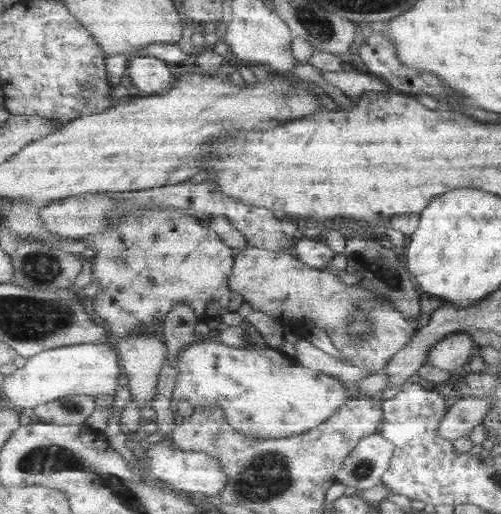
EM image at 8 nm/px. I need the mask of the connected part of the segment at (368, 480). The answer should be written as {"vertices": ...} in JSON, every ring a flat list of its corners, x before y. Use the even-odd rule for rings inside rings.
{"vertices":[[380,433,370,438,365,438,351,456,348,457,348,460,345,462,345,467,341,469,341,472,337,476,338,482,346,485,349,492,353,490,371,490,371,488,375,488,377,484,384,483,383,478,387,471,391,469,395,448,396,447]]}

